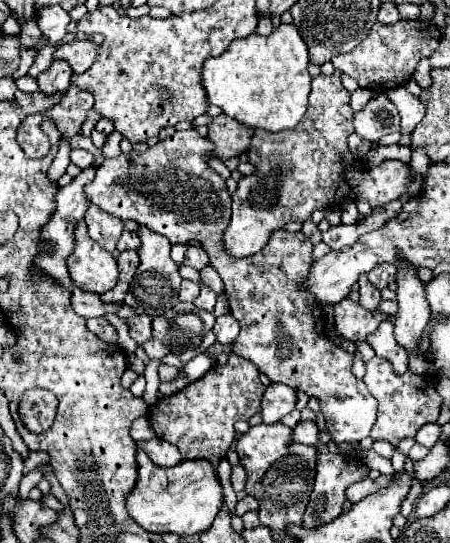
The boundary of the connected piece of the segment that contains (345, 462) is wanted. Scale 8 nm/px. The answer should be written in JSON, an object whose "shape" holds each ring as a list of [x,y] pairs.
{"shape":[[[316,453],[316,477],[314,477],[314,491],[310,495],[306,513],[304,513],[304,525],[306,527],[318,527],[324,523],[330,523],[336,515],[342,513],[344,501],[346,501],[346,487],[350,487],[356,481],[362,481],[368,477],[370,467],[356,457],[354,461],[350,461],[346,455],[342,453]]]}

